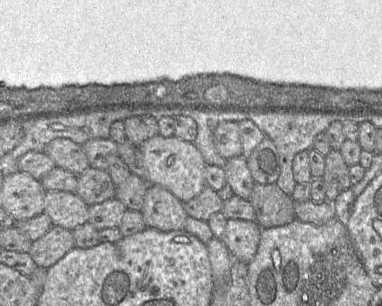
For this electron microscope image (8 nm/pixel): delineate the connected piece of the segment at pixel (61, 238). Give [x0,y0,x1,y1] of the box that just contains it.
[29,225,74,269]

